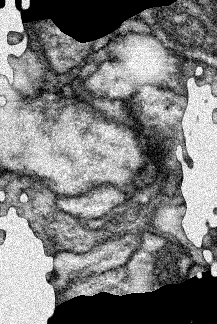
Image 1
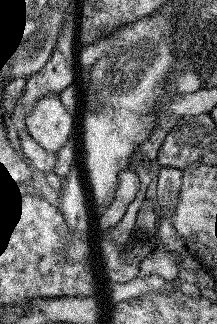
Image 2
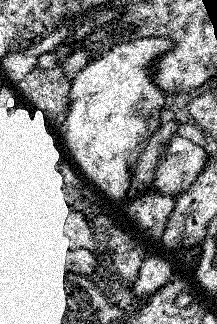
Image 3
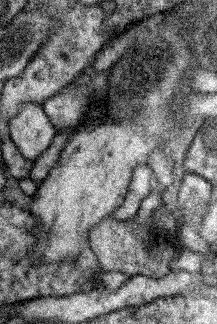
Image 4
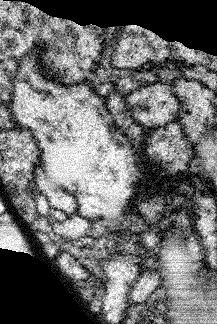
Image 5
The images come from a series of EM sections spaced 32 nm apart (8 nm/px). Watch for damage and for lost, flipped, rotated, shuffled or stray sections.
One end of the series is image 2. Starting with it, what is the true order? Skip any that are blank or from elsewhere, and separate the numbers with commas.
2, 4, 5, 3, 1

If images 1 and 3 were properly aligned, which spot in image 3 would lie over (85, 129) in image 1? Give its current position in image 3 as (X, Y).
(117, 150)

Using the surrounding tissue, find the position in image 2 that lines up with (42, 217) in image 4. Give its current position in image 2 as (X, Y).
(66, 217)

